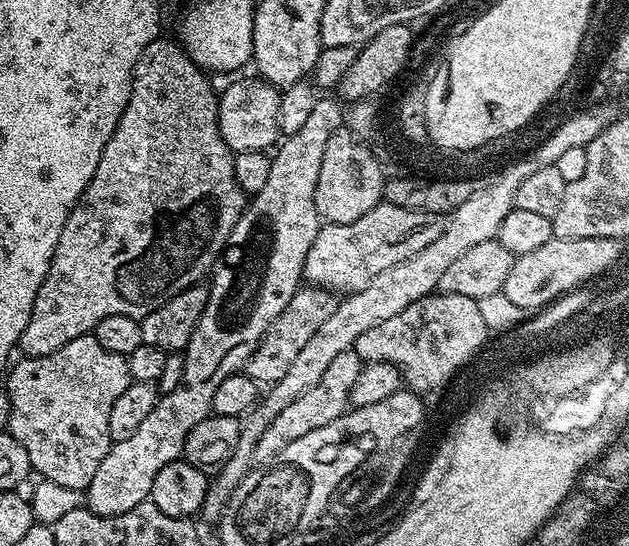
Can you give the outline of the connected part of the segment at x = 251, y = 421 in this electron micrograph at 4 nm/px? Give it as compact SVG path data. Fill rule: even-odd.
M523 164L517 168L508 169L503 180L496 181L496 184L483 189L483 192L476 193L464 209L455 209L450 215L450 220L445 224L443 232L440 233L440 237L434 239L434 243L422 247L422 251L418 251L416 257L406 259L402 263L394 263L394 267L386 267L386 271L371 277L366 287L362 287L356 293L347 294L337 304L334 315L330 315L330 319L326 319L326 323L318 327L318 332L307 341L306 347L302 347L302 352L296 356L293 365L286 371L286 375L282 375L282 379L278 379L276 384L263 394L262 400L251 414L243 418L238 447L234 455L220 468L219 473L215 474L214 480L209 484L202 510L203 516L216 519L223 514L224 506L227 505L235 489L240 486L240 480L253 468L254 447L262 431L270 427L270 419L274 419L274 415L278 415L278 411L282 411L286 403L294 403L298 395L310 391L310 387L314 387L314 383L318 383L318 379L322 379L322 374L329 369L330 362L337 355L342 355L342 351L355 346L358 335L363 335L369 327L375 327L377 323L383 323L385 319L398 315L398 311L410 307L410 303L437 292L442 274L465 251L470 251L470 247L478 243L499 238L502 223L516 204L518 187L535 173L533 164Z

